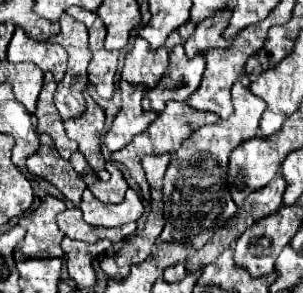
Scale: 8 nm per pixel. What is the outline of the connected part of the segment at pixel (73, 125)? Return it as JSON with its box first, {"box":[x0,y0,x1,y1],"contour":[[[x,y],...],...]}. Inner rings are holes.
{"box":[66,92,104,172],"contour":[[[86,92],[86,110],[80,118],[72,118],[66,120],[66,134],[68,138],[78,142],[78,150],[84,154],[86,162],[92,166],[94,172],[102,172],[104,170],[104,156],[100,154],[100,136],[104,130],[104,110],[90,98],[90,94]]]}

